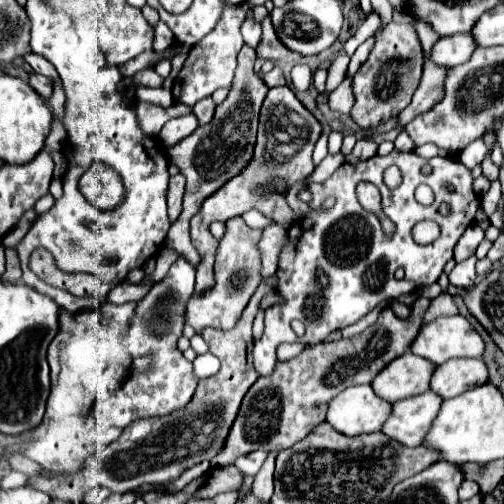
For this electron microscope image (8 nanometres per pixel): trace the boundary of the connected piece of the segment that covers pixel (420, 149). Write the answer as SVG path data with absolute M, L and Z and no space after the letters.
M425 144L425 146L417 146L415 154L421 158L435 158L435 156L449 156L447 152L443 152L441 148L437 148L435 144Z

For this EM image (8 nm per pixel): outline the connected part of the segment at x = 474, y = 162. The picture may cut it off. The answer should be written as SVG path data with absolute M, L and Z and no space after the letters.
M475 140L475 142L471 142L471 144L459 154L459 158L461 158L461 162L463 162L469 170L473 170L475 166L479 166L479 164L485 160L487 154L489 154L489 148L485 146L485 142L483 142L483 140Z

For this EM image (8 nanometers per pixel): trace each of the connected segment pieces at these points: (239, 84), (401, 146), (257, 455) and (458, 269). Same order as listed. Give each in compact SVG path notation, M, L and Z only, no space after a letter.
M243 46L239 52L239 66L231 84L231 92L223 104L217 106L213 120L207 126L199 126L191 136L177 142L169 152L167 158L171 164L179 168L179 172L187 178L185 186L185 200L183 200L183 212L179 216L179 222L175 222L169 228L169 234L165 238L165 246L181 252L187 256L187 260L197 268L199 266L199 252L193 248L189 240L189 220L191 216L201 208L203 200L217 192L225 182L229 182L233 176L237 176L253 158L255 140L257 140L257 122L259 122L259 108L267 96L265 82L257 76L253 70L253 64L257 60L255 50L249 46Z
M401 130L399 136L395 138L395 148L397 148L399 152L413 152L415 142L409 138L409 134L407 134L405 130Z
M249 452L245 456L239 456L235 460L235 466L245 474L245 476L255 476L259 468L263 466L263 460L267 458L267 452Z
M469 256L467 260L459 262L449 274L451 284L457 288L469 288L471 284L475 284L475 262L477 262L475 256Z

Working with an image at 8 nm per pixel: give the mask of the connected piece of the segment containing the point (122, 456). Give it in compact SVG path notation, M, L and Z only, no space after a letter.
M275 276L265 280L257 288L257 292L251 296L247 308L243 310L239 322L231 330L217 330L217 328L203 328L201 330L203 340L209 344L209 352L221 360L221 370L215 376L209 376L199 382L197 392L191 400L191 404L187 404L187 408L173 412L171 416L137 420L135 424L129 424L115 442L111 442L107 448L95 452L89 458L89 462L81 474L75 474L75 476L49 474L47 478L37 476L37 478L29 480L29 486L45 492L57 500L79 502L79 500L83 500L83 494L91 488L85 484L89 474L91 474L91 478L95 478L93 480L95 486L103 484L103 486L109 486L117 494L125 494L127 490L133 490L141 484L173 480L183 470L191 468L193 464L211 460L223 448L223 440L227 438L227 432L239 412L239 404L241 404L245 392L259 378L259 374L253 368L253 360L251 360L251 348L253 348L251 326L253 326L253 320L257 314L257 306L269 290L275 290Z

